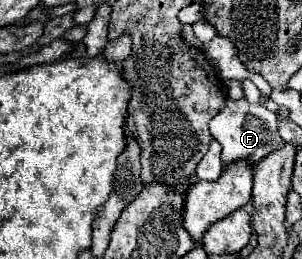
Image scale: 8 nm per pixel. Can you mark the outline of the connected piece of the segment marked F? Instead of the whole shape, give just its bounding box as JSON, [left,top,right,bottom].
[209,100,283,166]

